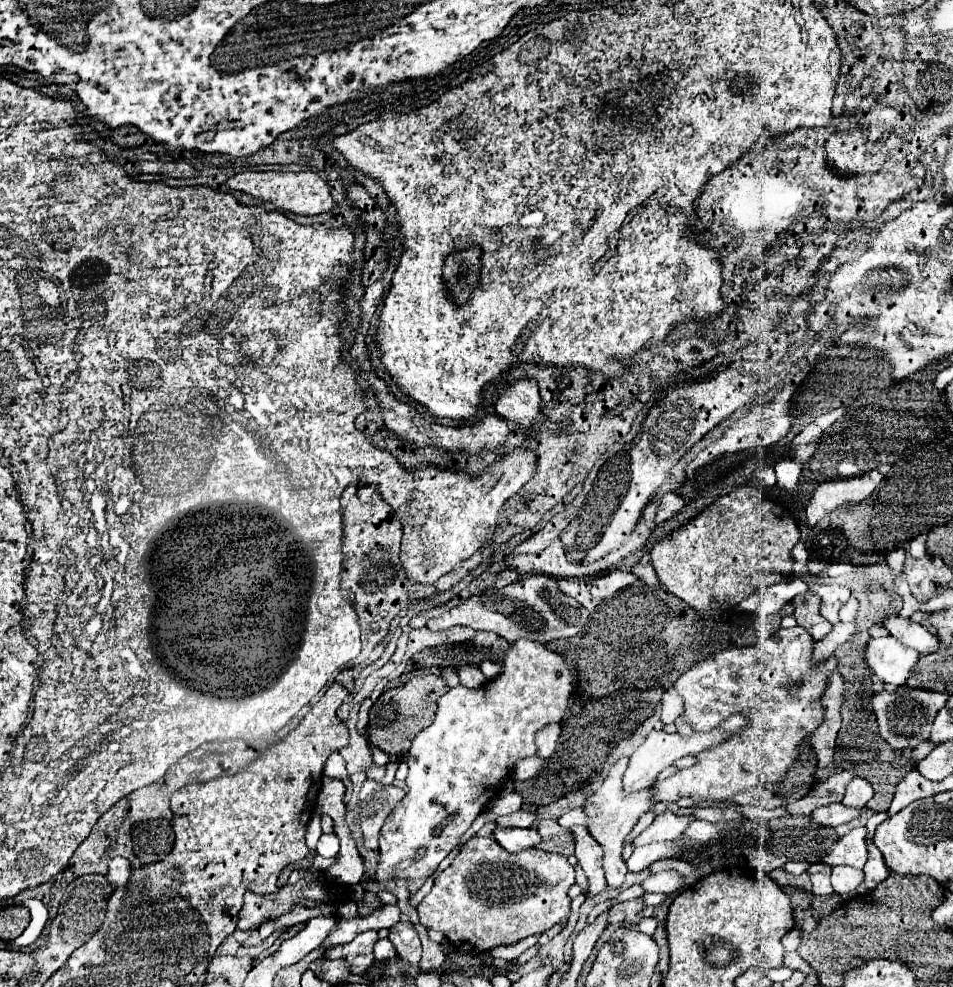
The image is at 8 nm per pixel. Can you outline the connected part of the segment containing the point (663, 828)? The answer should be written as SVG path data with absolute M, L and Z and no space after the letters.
M662 813L662 815L658 815L654 819L654 823L644 833L640 833L632 841L632 847L646 845L646 843L652 843L652 841L676 839L678 835L682 835L682 831L688 827L688 823L692 823L692 817L674 815L674 813Z

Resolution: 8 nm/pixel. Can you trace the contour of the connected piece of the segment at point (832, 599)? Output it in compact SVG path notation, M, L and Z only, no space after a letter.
M808 581L808 585L810 585L810 589L812 589L814 593L818 593L818 595L822 597L822 607L820 607L822 615L824 615L832 625L836 625L836 623L840 621L840 619L838 619L838 611L840 611L840 607L846 603L846 599L850 597L848 587L840 587L840 585L836 585L836 587L824 587L824 585L812 585L810 581Z

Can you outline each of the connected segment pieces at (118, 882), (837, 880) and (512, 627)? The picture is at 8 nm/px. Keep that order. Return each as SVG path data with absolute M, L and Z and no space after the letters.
M114 857L110 861L110 871L108 871L108 881L114 885L114 887L124 887L128 883L132 875L132 865L128 859L124 857Z
M838 865L832 868L832 887L838 895L856 892L863 880L863 870L846 865Z
M530 575L520 577L516 583L502 589L492 589L484 595L472 595L468 601L460 603L442 617L430 619L426 627L430 631L442 631L454 625L466 625L476 631L494 631L508 643L514 643L516 639L552 643L574 637L586 625L588 615L590 613L576 599L560 593L556 579L546 575Z

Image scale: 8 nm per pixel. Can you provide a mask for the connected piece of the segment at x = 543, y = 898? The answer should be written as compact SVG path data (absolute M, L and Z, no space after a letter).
M472 837L462 845L450 867L446 867L432 885L432 891L418 905L420 923L428 929L438 929L446 939L464 953L484 953L498 945L516 943L528 935L544 933L552 925L570 915L568 889L574 885L574 867L566 857L532 849L522 853L506 853L492 837Z

